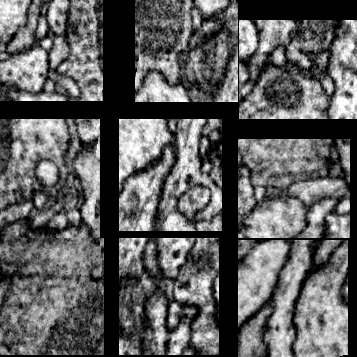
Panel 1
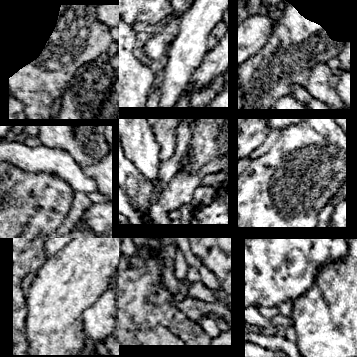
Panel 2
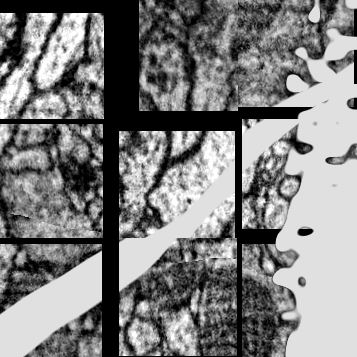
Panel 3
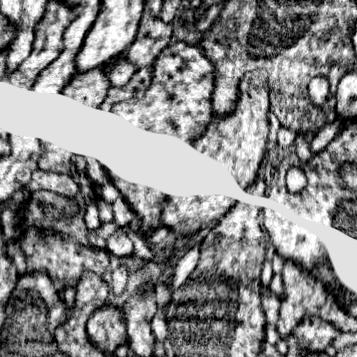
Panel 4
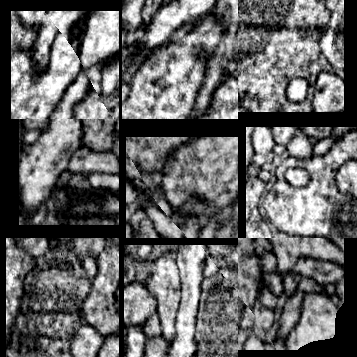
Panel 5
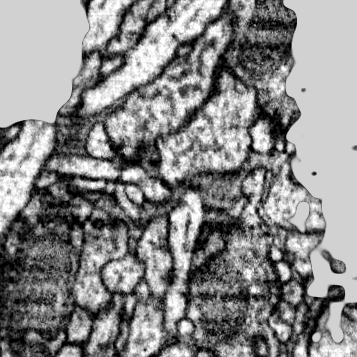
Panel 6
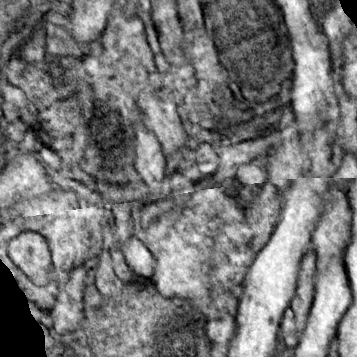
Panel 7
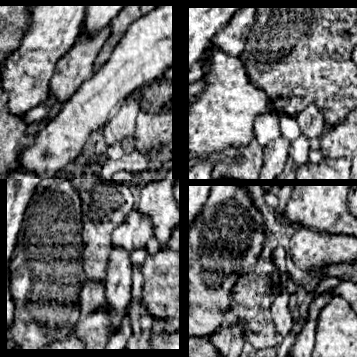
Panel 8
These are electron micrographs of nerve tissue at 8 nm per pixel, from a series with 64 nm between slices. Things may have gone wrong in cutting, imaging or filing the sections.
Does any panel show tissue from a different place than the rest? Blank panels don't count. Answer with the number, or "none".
2

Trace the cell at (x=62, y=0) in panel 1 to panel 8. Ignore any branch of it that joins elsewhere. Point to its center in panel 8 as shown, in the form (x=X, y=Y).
(x=282, y=319)

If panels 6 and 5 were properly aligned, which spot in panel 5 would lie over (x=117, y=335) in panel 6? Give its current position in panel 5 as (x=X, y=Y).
(x=128, y=352)

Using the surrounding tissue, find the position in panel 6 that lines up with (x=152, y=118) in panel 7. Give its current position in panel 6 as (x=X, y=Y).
(x=164, y=240)

